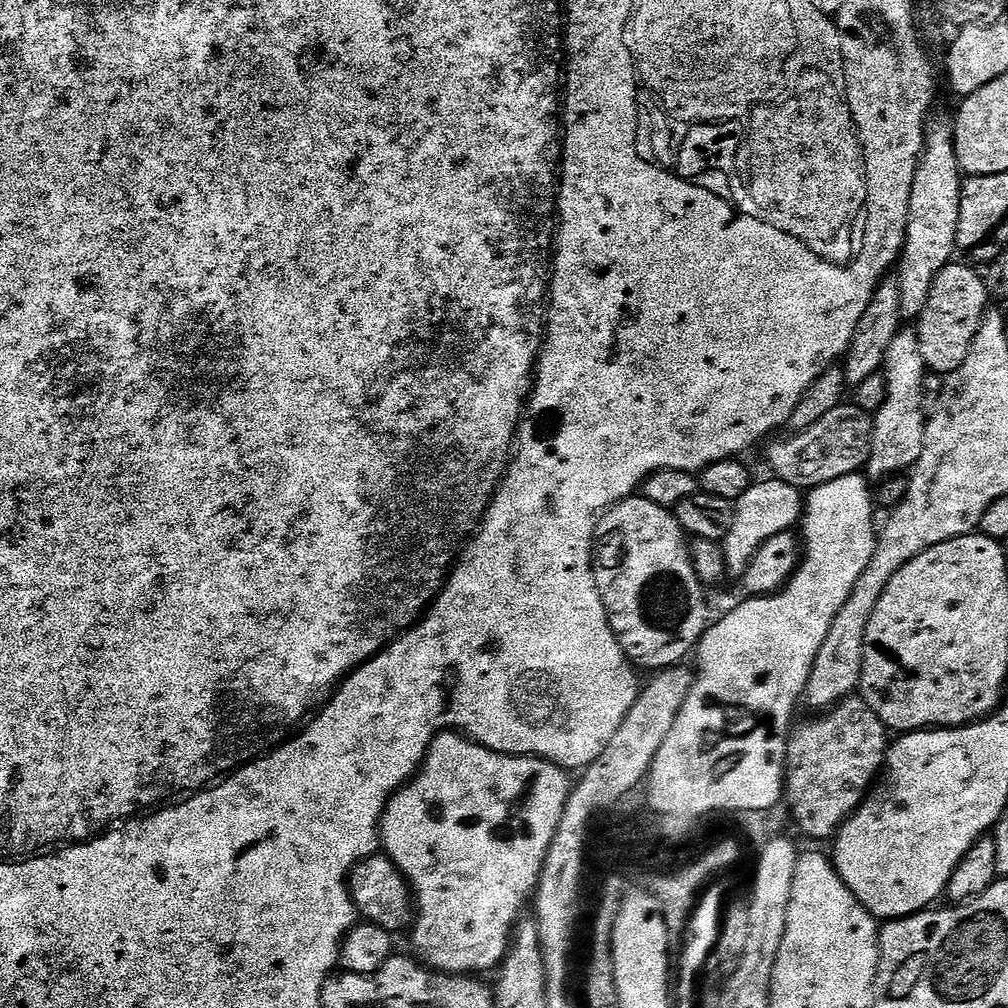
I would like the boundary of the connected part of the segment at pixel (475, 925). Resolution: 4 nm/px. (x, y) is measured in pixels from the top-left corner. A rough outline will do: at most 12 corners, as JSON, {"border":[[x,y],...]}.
{"border":[[459,731],[388,801],[433,969],[495,969],[562,822],[561,765]]}

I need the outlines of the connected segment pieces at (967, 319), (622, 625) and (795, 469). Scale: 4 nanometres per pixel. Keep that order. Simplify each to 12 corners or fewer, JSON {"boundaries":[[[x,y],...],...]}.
{"boundaries":[[[959,262],[934,278],[918,319],[925,369],[966,362],[988,288]],[[675,511],[596,521],[596,585],[625,657],[675,668],[710,627]],[[844,402],[768,448],[771,475],[811,490],[860,472],[869,413]]]}

